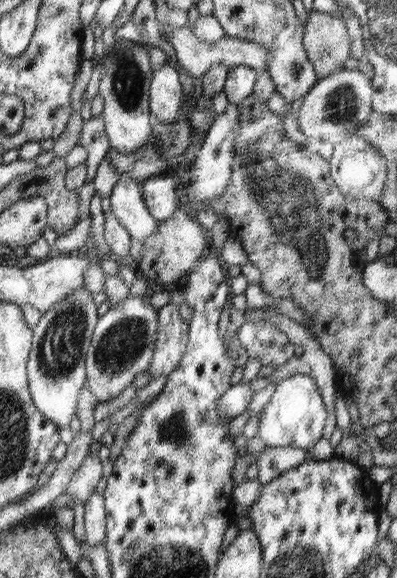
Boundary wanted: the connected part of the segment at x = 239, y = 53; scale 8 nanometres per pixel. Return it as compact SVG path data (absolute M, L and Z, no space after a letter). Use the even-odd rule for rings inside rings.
M170 26L170 32L166 40L172 44L176 51L176 60L192 77L202 78L204 74L210 72L214 66L224 63L228 70L236 65L246 65L255 68L258 72L263 71L268 66L268 49L256 42L242 40L238 37L224 36L213 43L201 41L190 28L176 28Z

